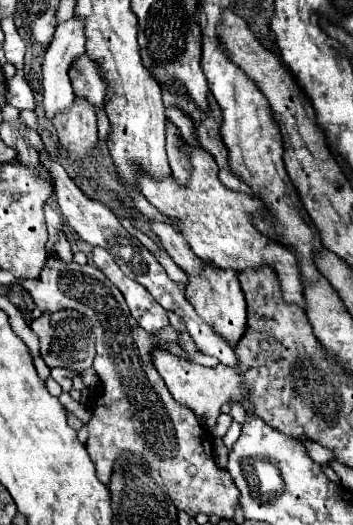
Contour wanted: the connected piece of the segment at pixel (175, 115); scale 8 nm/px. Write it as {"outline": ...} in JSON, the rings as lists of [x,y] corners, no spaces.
{"outline":[[[176,106],[166,108],[166,116],[178,126],[178,130],[180,130],[180,134],[184,136],[186,142],[190,142],[192,146],[200,146],[198,140],[196,140],[196,134],[194,134],[194,124],[192,124],[192,120],[190,120],[182,110],[178,110]]]}

